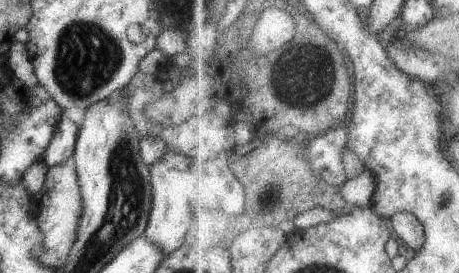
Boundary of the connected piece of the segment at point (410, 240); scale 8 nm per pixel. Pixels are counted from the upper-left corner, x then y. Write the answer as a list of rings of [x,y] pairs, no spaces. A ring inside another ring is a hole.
[[[401,211],[391,216],[391,219],[400,242],[420,253],[428,241],[428,234],[423,221],[415,213],[407,211]]]

